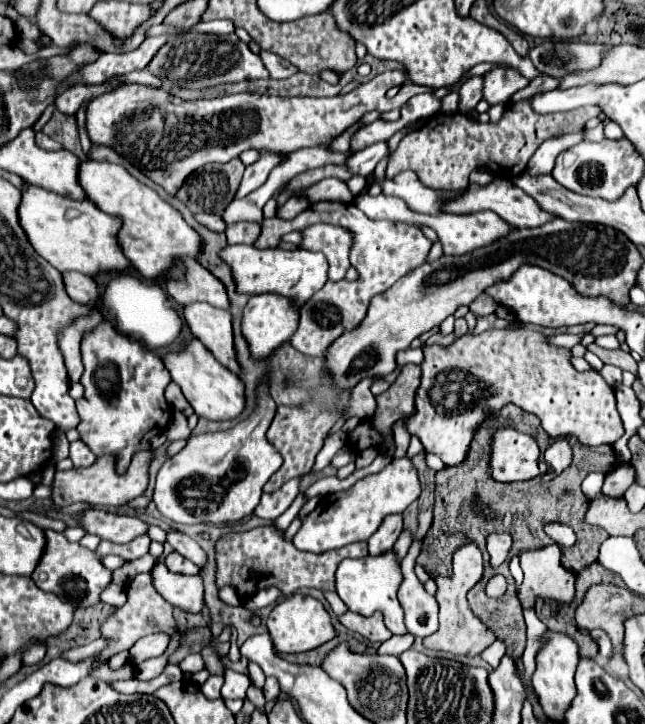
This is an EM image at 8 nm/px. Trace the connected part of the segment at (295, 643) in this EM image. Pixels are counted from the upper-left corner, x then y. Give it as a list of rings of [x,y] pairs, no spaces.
[[[291,595],[285,601],[277,603],[267,619],[267,627],[273,639],[273,645],[279,653],[305,653],[321,647],[323,643],[335,637],[335,629],[331,625],[331,619],[325,607],[317,599],[303,597],[303,595]]]

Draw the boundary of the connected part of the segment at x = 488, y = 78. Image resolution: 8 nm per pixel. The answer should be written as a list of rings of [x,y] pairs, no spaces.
[[[493,69],[485,73],[485,87],[483,87],[483,99],[489,105],[507,103],[517,91],[529,85],[529,81],[515,69]]]

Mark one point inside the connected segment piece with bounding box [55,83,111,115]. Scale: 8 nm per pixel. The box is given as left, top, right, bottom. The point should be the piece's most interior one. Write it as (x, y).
(68, 102)

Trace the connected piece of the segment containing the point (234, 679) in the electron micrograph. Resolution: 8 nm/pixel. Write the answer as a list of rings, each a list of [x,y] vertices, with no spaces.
[[[225,669],[223,677],[225,677],[225,683],[223,683],[223,689],[221,689],[221,697],[223,699],[227,699],[227,697],[229,699],[245,699],[245,691],[249,687],[247,675],[237,673],[233,669]]]

